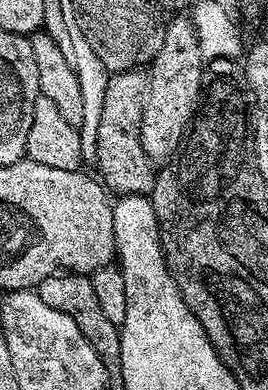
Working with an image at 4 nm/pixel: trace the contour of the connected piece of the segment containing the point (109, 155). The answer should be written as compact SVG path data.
M133 70L130 72L113 72L108 77L105 102L102 107L102 118L99 119L96 156L94 165L98 171L99 179L109 193L116 192L117 197L122 196L146 196L151 197L156 181L157 169L150 158L146 158L146 150L142 150L142 114L144 104L148 101L148 72Z

